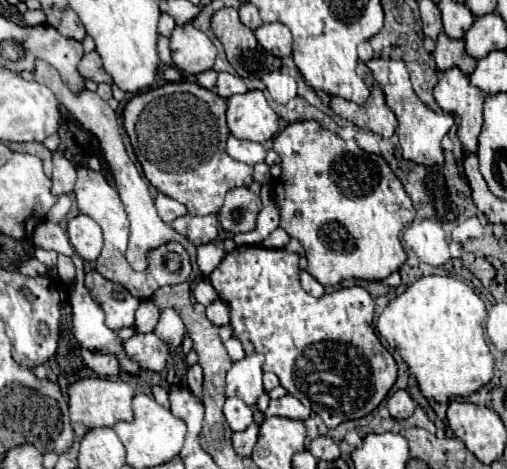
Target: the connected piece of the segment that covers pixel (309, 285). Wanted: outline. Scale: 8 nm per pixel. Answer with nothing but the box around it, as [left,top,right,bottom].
[299,270,325,297]

